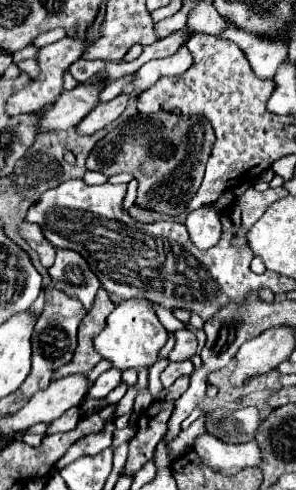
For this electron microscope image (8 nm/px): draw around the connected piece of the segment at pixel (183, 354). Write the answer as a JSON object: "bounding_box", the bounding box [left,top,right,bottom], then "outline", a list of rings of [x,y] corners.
{"bounding_box":[169,328,197,360],"outline":[[[183,328],[175,332],[175,348],[169,352],[169,360],[189,360],[197,352],[197,338],[191,330]]]}

